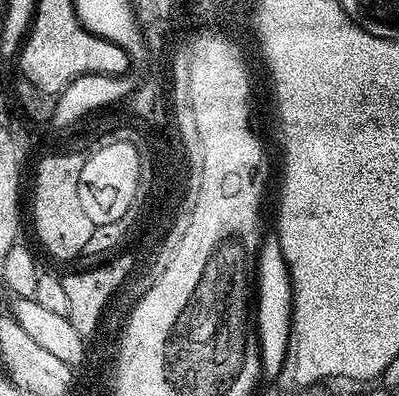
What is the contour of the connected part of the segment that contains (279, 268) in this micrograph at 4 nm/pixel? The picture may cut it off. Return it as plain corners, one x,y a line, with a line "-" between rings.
267,231
262,235
259,252
256,256
257,308
253,310
255,333
259,340
260,369
262,375
275,380
284,364
286,366
291,349
291,310
292,298
291,275
284,260
284,252
278,233

